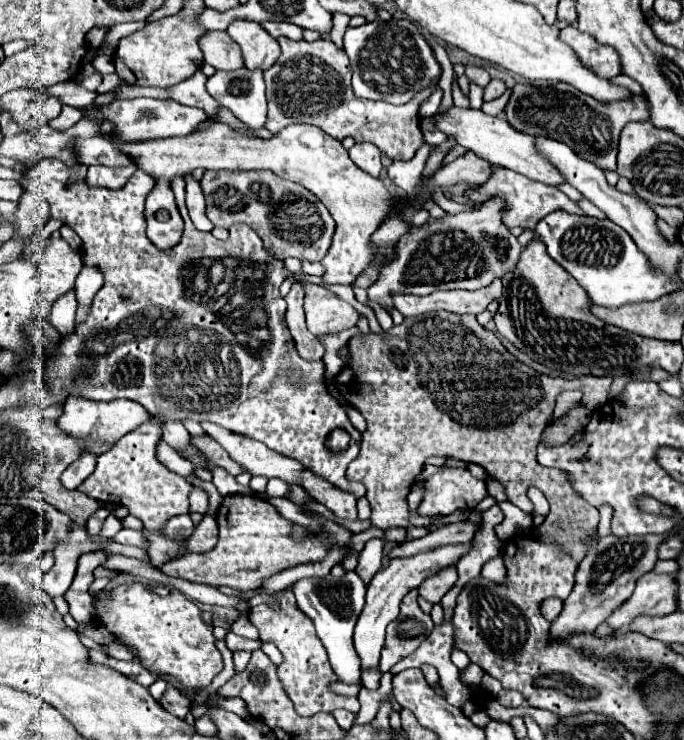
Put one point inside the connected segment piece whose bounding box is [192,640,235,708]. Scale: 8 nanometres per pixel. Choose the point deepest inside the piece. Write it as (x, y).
(228, 672)

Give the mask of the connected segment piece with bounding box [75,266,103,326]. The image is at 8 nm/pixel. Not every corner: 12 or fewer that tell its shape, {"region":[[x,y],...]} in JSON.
{"region":[[83,268],[77,278],[75,326],[85,322],[101,288],[101,272]]}

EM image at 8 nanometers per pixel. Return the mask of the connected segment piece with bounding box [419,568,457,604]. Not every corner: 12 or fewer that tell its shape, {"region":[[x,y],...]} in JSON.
{"region":[[441,570],[427,578],[419,594],[441,602],[457,582],[457,570]]}

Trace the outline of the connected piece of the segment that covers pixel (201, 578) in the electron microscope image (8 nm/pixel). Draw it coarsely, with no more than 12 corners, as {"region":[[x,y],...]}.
{"region":[[225,496],[219,544],[159,570],[207,586],[255,590],[261,578],[317,562],[265,498]]}

